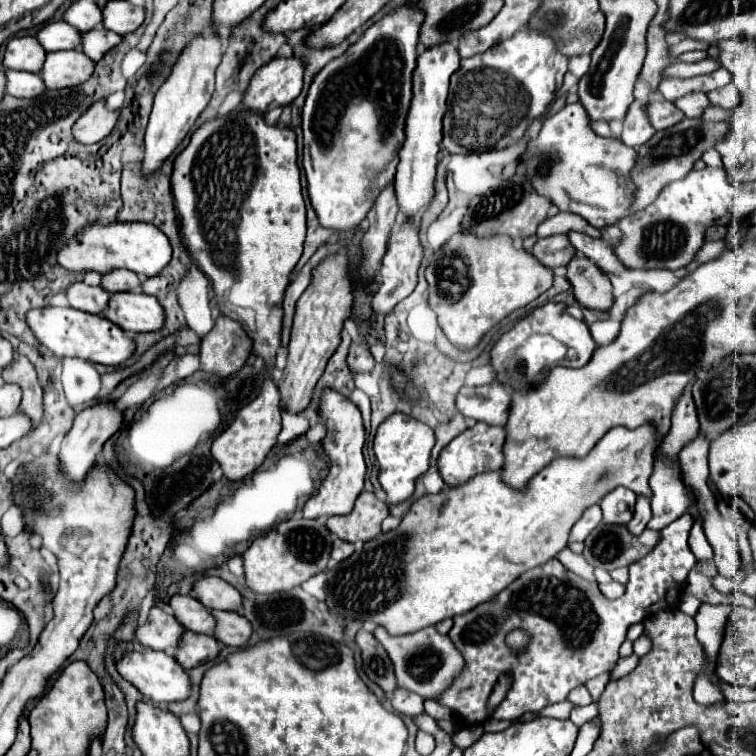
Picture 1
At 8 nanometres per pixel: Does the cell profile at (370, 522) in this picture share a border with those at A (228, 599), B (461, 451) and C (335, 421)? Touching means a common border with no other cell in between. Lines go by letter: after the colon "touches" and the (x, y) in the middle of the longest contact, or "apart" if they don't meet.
A: apart
B: apart
C: touches (350, 510)

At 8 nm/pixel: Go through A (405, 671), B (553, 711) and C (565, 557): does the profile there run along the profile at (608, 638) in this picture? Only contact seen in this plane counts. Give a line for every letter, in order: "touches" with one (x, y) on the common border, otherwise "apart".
A: touches (458, 672)
B: touches (553, 703)
C: touches (572, 571)

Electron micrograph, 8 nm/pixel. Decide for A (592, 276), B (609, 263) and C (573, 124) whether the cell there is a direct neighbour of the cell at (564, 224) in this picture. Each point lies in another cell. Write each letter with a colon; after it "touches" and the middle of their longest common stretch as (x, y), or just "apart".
A: apart
B: touches (583, 233)
C: touches (581, 217)

